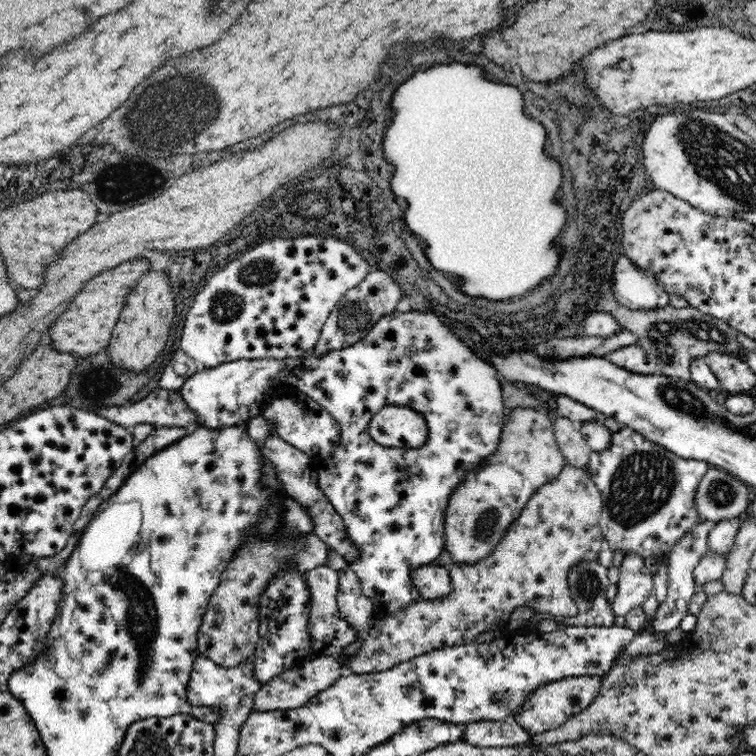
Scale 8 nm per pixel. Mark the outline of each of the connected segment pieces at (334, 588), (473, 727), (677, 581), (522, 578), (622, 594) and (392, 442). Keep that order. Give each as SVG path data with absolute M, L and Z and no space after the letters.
M318 566L314 570L308 570L304 574L306 584L310 588L310 620L308 620L308 630L312 636L312 650L318 656L318 652L322 650L322 656L332 656L332 654L340 654L344 650L344 646L348 648L348 644L352 640L356 640L356 630L352 628L350 622L344 620L340 606L338 606L338 588L340 588L340 578L338 572L334 572L334 568L330 566Z
M468 722L462 724L462 738L466 744L478 748L514 748L530 744L530 734L516 722Z
M702 520L690 534L686 534L676 546L674 550L668 554L668 598L658 606L656 616L652 618L652 630L658 634L668 634L676 628L680 628L682 618L686 618L690 614L690 600L692 596L698 592L698 584L694 580L694 568L700 564L700 560L704 558L704 554L708 552L708 534L710 528L714 526L714 522L706 522Z
M566 464L556 480L544 484L528 500L522 518L518 518L518 522L506 532L488 558L472 566L450 566L452 594L438 600L422 598L416 604L398 610L394 616L380 620L364 638L348 672L380 674L432 650L476 642L476 638L482 632L488 632L492 624L498 624L498 620L508 622L520 606L528 606L538 614L562 618L578 616L568 576L576 564L598 562L604 542L600 528L602 506L602 494L588 470Z
M626 554L620 568L618 594L610 604L614 614L626 616L630 610L642 606L650 592L654 592L654 574L646 568L644 558L638 554Z
M386 406L372 416L366 434L378 446L420 446L428 438L426 422L408 408Z

